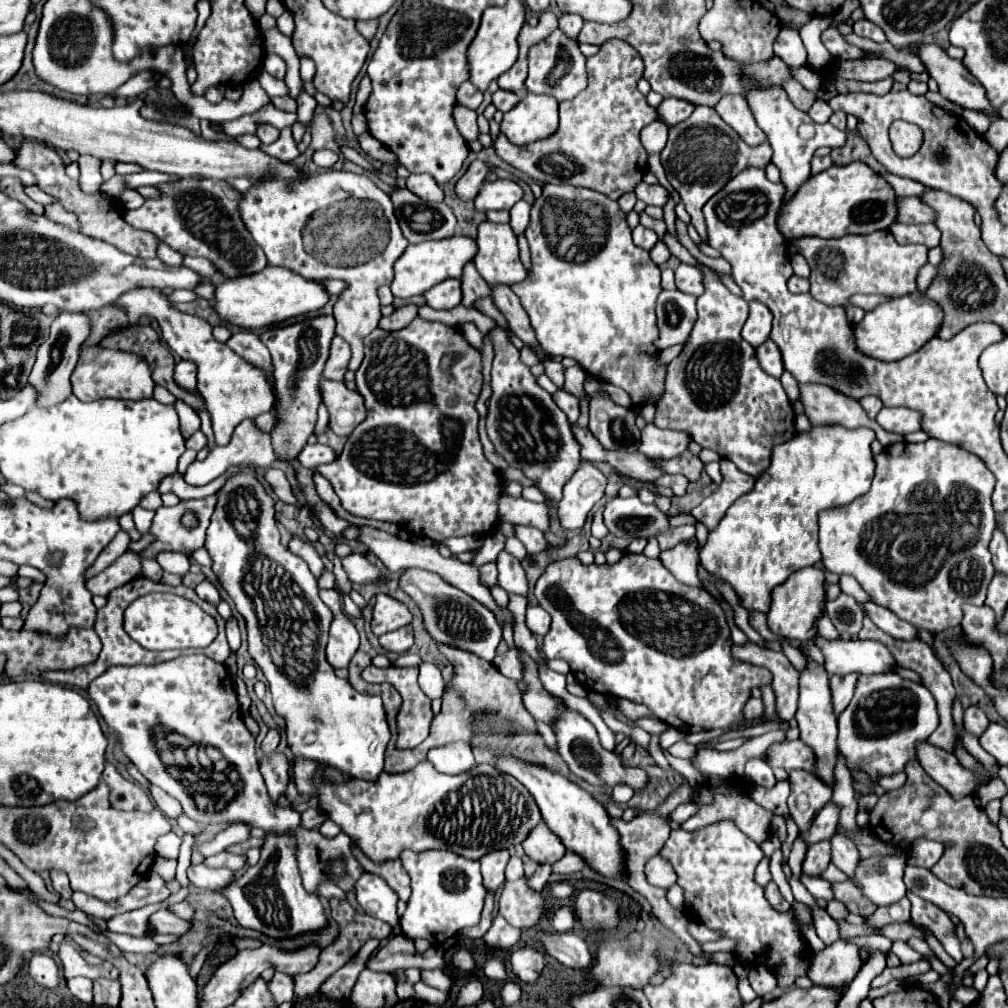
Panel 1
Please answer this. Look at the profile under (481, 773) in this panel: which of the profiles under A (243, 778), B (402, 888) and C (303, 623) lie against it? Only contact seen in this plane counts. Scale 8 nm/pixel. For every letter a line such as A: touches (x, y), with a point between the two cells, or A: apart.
A: touches (348, 836)
B: touches (370, 859)
C: touches (367, 779)

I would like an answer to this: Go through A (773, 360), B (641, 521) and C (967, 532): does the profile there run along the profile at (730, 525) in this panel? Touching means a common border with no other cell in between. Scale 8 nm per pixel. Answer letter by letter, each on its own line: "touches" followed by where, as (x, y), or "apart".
A: apart
B: apart
C: touches (840, 505)

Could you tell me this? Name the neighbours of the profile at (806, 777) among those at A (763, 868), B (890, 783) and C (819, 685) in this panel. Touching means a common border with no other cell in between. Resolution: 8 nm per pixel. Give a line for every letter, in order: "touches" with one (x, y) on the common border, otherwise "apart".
A: apart
B: apart
C: touches (822, 779)

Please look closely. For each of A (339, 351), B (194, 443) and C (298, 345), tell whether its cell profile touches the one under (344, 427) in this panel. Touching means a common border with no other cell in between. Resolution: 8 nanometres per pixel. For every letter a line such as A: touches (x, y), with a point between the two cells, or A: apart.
A: touches (334, 379)
B: apart
C: touches (320, 390)

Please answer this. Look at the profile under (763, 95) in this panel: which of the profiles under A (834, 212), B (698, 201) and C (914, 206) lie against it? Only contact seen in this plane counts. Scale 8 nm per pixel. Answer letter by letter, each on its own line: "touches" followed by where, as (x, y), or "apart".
A: touches (798, 187)
B: touches (771, 149)
C: apart

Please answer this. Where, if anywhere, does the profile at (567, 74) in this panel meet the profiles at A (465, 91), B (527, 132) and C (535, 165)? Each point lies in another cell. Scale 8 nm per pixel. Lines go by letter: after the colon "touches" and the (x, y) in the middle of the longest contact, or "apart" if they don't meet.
A: apart
B: touches (543, 94)
C: touches (584, 89)

